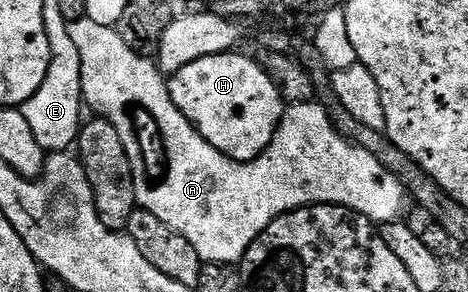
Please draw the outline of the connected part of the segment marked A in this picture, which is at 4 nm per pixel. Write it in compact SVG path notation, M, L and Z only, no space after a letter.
M83 18L69 21L69 28L71 38L80 54L82 98L85 107L87 109L88 107L95 108L98 111L95 113L101 119L107 120L116 130L116 134L120 134L120 142L124 142L124 154L128 154L128 162L132 166L132 178L136 186L138 208L148 214L156 214L156 218L160 218L160 222L164 222L164 226L168 226L172 230L176 230L176 234L188 238L188 242L192 242L196 254L200 254L200 258L205 263L237 265L241 261L242 255L248 250L248 246L252 246L254 239L276 218L280 218L286 212L295 212L297 208L308 208L312 204L335 204L341 208L347 208L353 212L360 213L364 218L368 218L378 226L395 223L407 211L408 195L404 185L388 169L385 169L368 150L344 139L334 128L330 114L325 111L320 103L311 102L309 104L289 105L282 113L282 121L272 138L272 142L264 149L261 156L254 160L233 160L224 154L220 154L220 150L216 150L216 146L209 144L188 122L188 118L184 118L184 114L176 106L176 102L172 102L172 94L170 93L167 77L158 69L157 63L149 55L132 51L128 46L128 42L124 42L124 38L120 38L117 27L100 26L100 22L92 22Z

